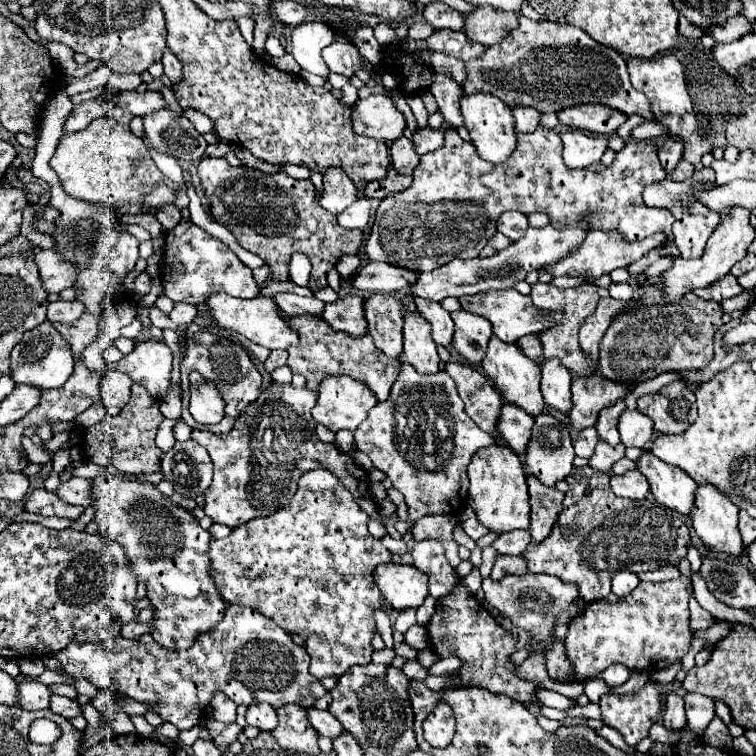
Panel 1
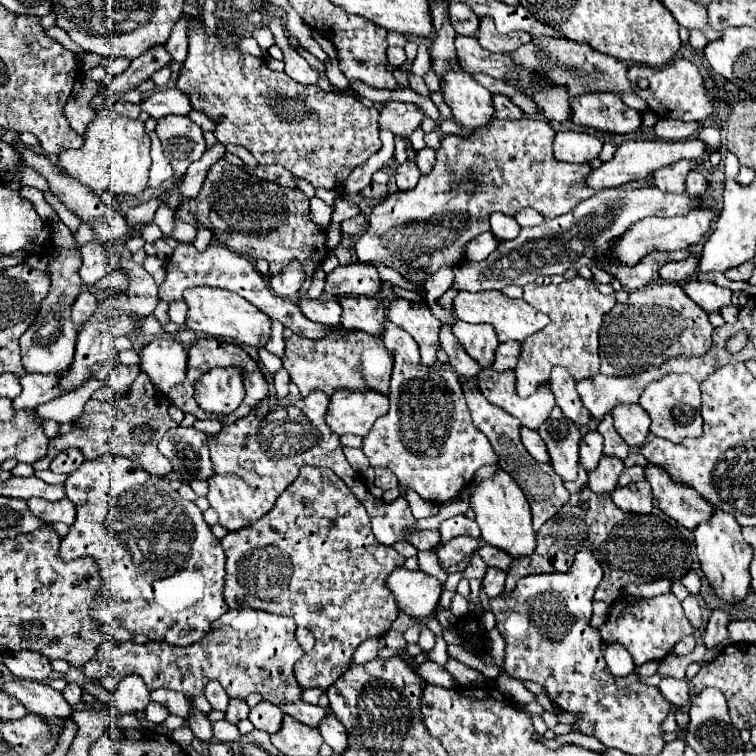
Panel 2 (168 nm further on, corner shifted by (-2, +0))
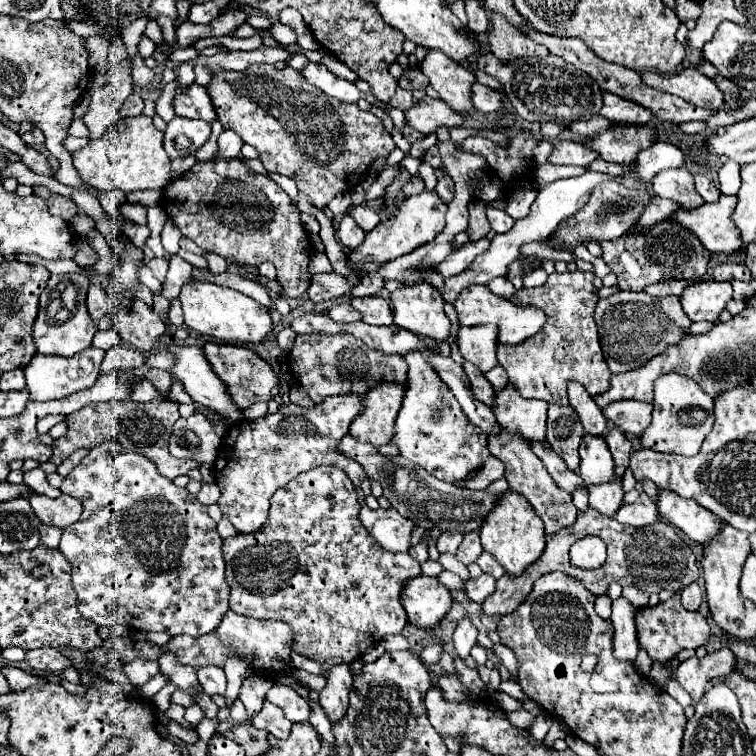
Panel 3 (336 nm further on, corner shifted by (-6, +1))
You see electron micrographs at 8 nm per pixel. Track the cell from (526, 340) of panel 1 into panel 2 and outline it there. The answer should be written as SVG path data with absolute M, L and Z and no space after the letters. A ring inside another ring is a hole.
M518 341L500 343L490 367L492 367L496 373L500 373L500 371L510 371L510 369L514 369L514 365L516 365L516 361L518 361L518 355L520 355L520 343L518 343Z

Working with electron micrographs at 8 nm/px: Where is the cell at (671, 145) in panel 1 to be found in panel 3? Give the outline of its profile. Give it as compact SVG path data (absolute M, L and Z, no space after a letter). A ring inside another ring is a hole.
M688 166L660 172L652 180L652 188L660 198L670 198L670 200L682 204L686 210L692 210L692 208L704 204L704 200L698 196L698 192L694 188L694 176Z

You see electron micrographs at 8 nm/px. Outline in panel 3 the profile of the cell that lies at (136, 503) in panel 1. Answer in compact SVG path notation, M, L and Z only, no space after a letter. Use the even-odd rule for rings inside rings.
M104 442L98 448L92 448L88 452L88 456L82 458L82 462L62 480L60 490L62 490L62 494L70 494L70 496L78 498L84 506L80 520L76 524L70 524L62 532L62 540L60 540L58 550L72 564L72 584L74 584L76 594L78 594L78 610L86 620L92 620L96 626L108 626L108 628L112 628L114 624L124 624L130 630L166 632L170 636L188 634L194 638L212 632L220 624L224 612L228 612L228 598L230 598L230 586L224 580L222 538L216 532L216 522L208 516L208 508L204 504L200 504L196 500L196 496L192 496L186 488L174 486L172 480L166 480L164 476L160 476L158 470L154 468L154 464L150 464L150 460L146 460L146 456L136 454L136 452L128 452L118 442Z

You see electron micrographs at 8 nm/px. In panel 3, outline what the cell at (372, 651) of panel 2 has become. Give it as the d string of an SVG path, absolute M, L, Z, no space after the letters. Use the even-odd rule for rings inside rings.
M338 664L330 670L326 688L320 692L320 706L330 722L340 722L348 708L348 688L352 686L352 670L348 664Z

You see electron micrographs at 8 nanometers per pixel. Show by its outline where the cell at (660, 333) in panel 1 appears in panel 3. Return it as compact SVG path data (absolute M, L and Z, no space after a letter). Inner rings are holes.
M618 292L602 298L596 304L594 318L600 332L600 346L612 374L644 366L654 356L666 352L668 346L678 344L692 326L692 320L682 310L680 296L656 298L646 292Z

